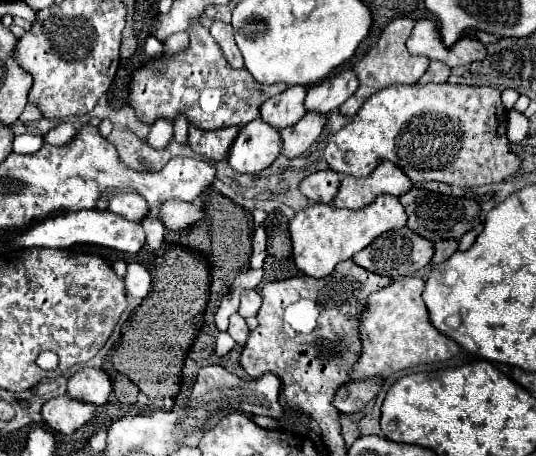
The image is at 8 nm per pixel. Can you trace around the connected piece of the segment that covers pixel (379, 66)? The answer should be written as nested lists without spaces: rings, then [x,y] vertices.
[[[402,17],[402,19],[392,21],[392,23],[384,29],[384,33],[382,33],[380,41],[376,43],[376,47],[372,47],[370,53],[368,53],[366,57],[362,57],[362,59],[354,65],[352,71],[354,71],[356,77],[360,79],[360,87],[358,87],[358,91],[340,107],[340,113],[342,113],[344,117],[354,117],[354,115],[358,113],[358,109],[362,107],[362,103],[364,103],[370,95],[374,95],[376,91],[380,91],[380,89],[384,89],[384,87],[388,87],[388,85],[414,85],[414,83],[418,83],[418,79],[420,79],[420,77],[424,75],[424,71],[428,69],[430,59],[426,59],[426,57],[416,57],[416,55],[410,55],[410,53],[408,53],[408,49],[406,49],[406,39],[408,39],[412,27],[414,27],[414,21],[408,19],[408,17]]]

